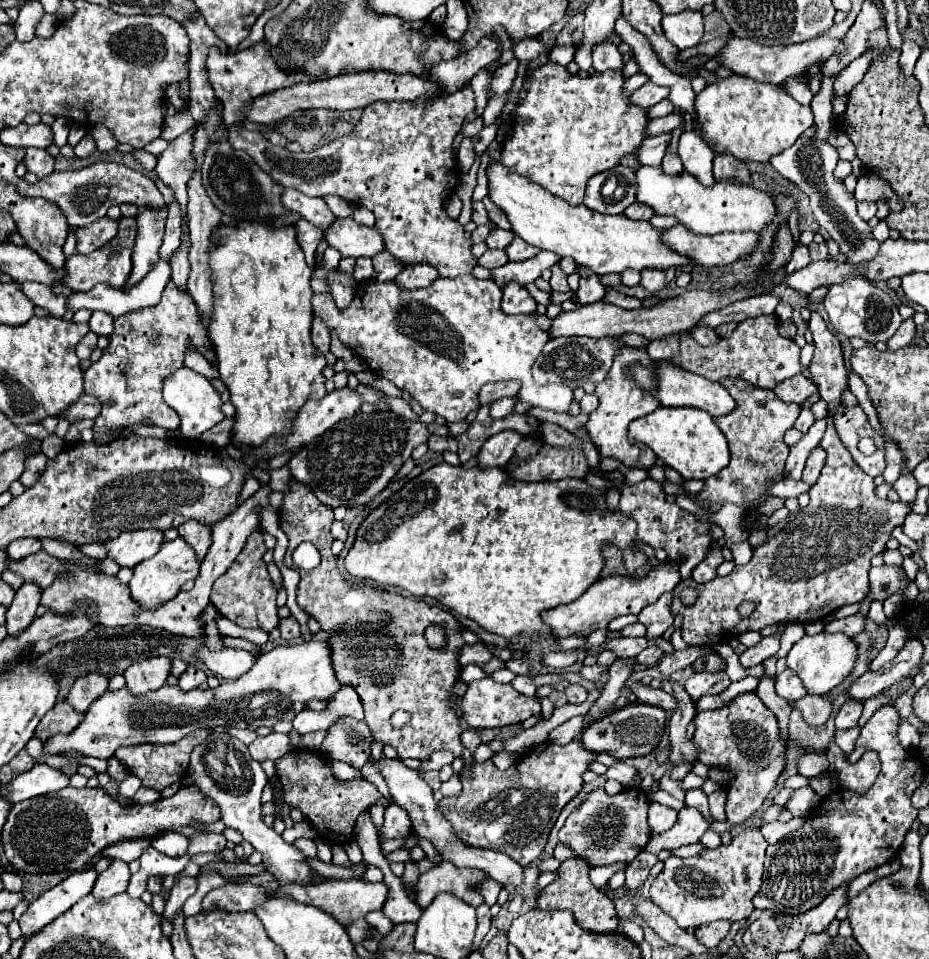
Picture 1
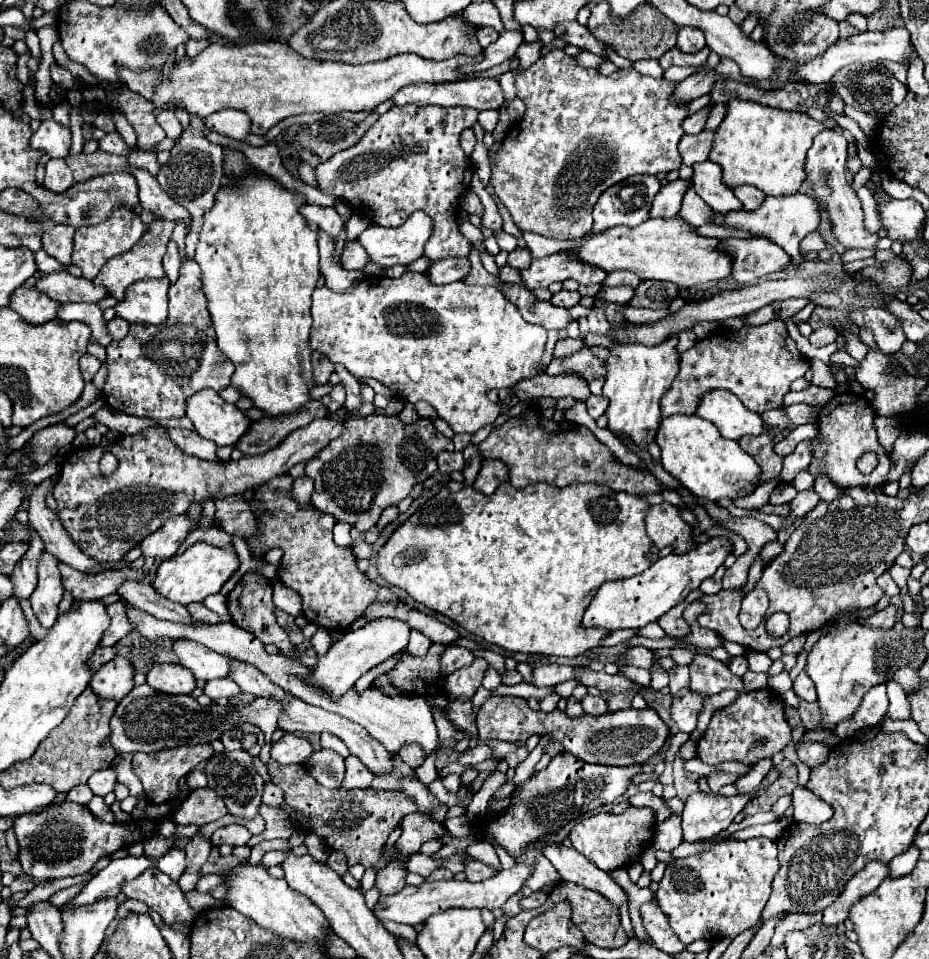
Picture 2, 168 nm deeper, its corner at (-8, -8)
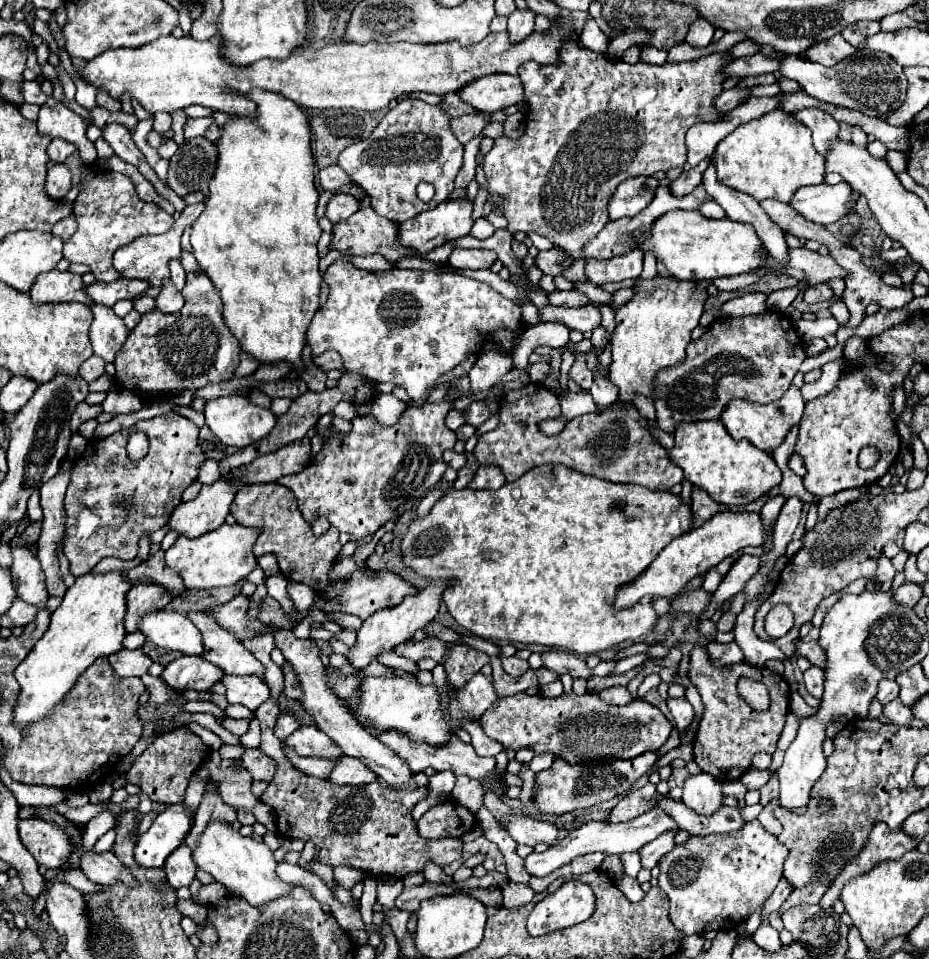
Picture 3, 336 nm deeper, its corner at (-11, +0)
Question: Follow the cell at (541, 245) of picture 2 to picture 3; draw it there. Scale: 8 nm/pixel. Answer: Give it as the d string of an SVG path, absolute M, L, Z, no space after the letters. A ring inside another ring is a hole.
M637 176L619 184L617 192L609 200L609 218L619 220L639 214L655 196L659 182L651 176Z

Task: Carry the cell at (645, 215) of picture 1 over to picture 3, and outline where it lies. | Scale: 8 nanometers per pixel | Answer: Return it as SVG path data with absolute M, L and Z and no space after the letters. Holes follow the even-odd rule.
M711 158L703 160L699 166L695 166L695 168L683 172L683 174L669 186L671 192L675 192L675 196L685 196L685 194L693 192L693 190L701 184L701 180L703 180L703 172L707 170L709 164L711 164Z

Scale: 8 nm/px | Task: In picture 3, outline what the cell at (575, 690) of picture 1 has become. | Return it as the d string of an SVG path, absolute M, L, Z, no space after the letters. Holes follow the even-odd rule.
M611 686L603 692L599 692L599 696L607 702L607 704L613 704L613 706L625 706L633 700L631 692L625 688L625 686Z

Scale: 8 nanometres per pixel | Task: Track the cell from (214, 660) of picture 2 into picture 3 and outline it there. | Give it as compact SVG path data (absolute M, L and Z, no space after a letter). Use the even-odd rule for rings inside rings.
M155 610L139 618L137 630L159 648L189 656L201 656L203 652L203 636L199 636L199 630L185 614Z

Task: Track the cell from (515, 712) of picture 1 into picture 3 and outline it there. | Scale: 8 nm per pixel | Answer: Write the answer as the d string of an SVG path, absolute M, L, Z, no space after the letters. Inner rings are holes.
M525 692L507 696L483 716L481 728L489 738L503 744L505 750L533 748L535 754L549 752L569 764L617 758L629 760L647 750L659 750L673 730L661 710L645 700L633 700L627 706L611 706L593 692L583 696L565 692L559 698L529 696Z

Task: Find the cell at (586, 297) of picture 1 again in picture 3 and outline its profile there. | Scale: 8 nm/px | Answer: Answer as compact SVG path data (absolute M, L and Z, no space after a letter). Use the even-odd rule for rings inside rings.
M603 326L595 328L593 336L591 336L591 342L593 342L593 348L595 348L595 354L601 354L605 350L605 344L607 344L607 332Z

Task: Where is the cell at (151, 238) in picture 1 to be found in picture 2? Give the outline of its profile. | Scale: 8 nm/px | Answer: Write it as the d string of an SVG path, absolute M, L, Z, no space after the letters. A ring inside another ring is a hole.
M130 168L130 174L134 174L138 182L138 198L142 204L142 210L152 212L158 220L184 220L187 230L190 229L191 216L176 200L172 200L162 186L156 182L154 176L150 176L146 170Z

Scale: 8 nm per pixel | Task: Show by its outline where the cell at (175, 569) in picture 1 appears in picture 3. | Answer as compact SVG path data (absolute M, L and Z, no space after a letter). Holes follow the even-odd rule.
M221 524L217 530L207 532L199 538L189 540L185 536L179 536L177 542L165 552L165 558L167 564L181 574L187 590L233 586L235 582L247 578L247 574L257 568L257 558L251 552L257 536L259 536L259 528Z

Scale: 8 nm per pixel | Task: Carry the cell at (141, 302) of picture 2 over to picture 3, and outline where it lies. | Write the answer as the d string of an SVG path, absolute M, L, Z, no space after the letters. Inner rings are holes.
M171 282L163 284L163 290L157 296L157 310L165 314L173 314L173 312L179 312L183 304L185 304L185 298L181 296L181 292Z

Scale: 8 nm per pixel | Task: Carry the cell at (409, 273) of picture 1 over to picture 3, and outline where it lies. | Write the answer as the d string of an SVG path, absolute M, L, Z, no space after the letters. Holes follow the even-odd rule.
M457 248L451 254L449 264L453 268L469 268L469 270L479 270L479 268L491 268L491 264L497 260L497 254L491 250L463 250Z

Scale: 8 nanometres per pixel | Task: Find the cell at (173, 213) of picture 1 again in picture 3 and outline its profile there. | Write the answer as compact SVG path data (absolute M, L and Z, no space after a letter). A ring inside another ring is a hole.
M179 260L171 262L169 268L171 268L171 282L181 290L185 286L185 276L187 276L185 270L183 270L183 266L181 266L181 262Z

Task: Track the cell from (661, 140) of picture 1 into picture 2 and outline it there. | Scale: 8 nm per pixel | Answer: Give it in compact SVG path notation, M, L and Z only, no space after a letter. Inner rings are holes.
M702 130L698 136L684 136L680 140L682 162L691 167L694 162L704 162L712 148L712 136L714 132L708 130Z

